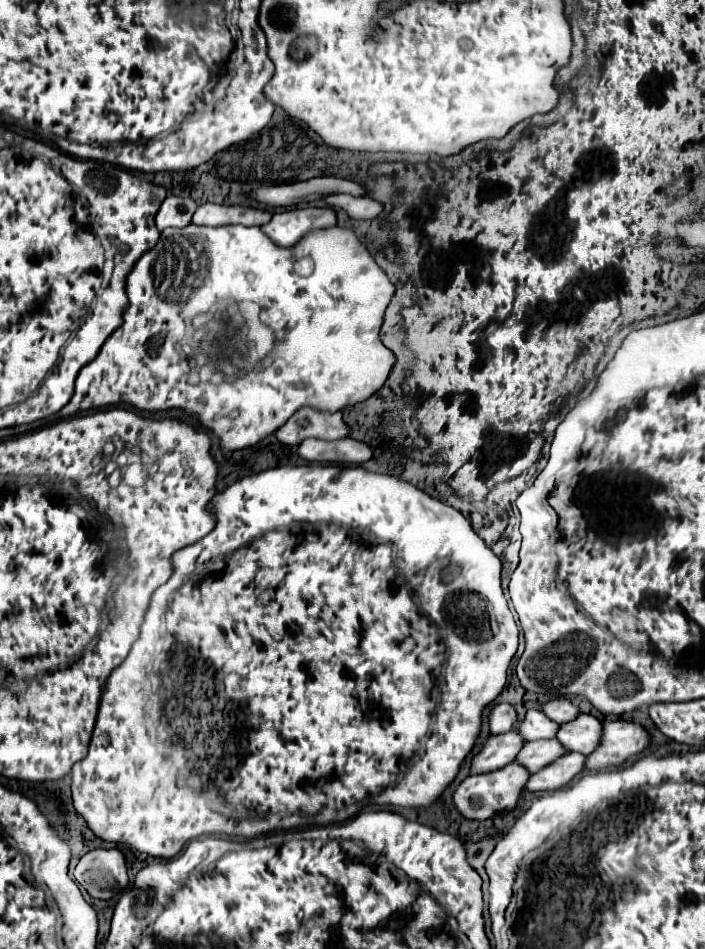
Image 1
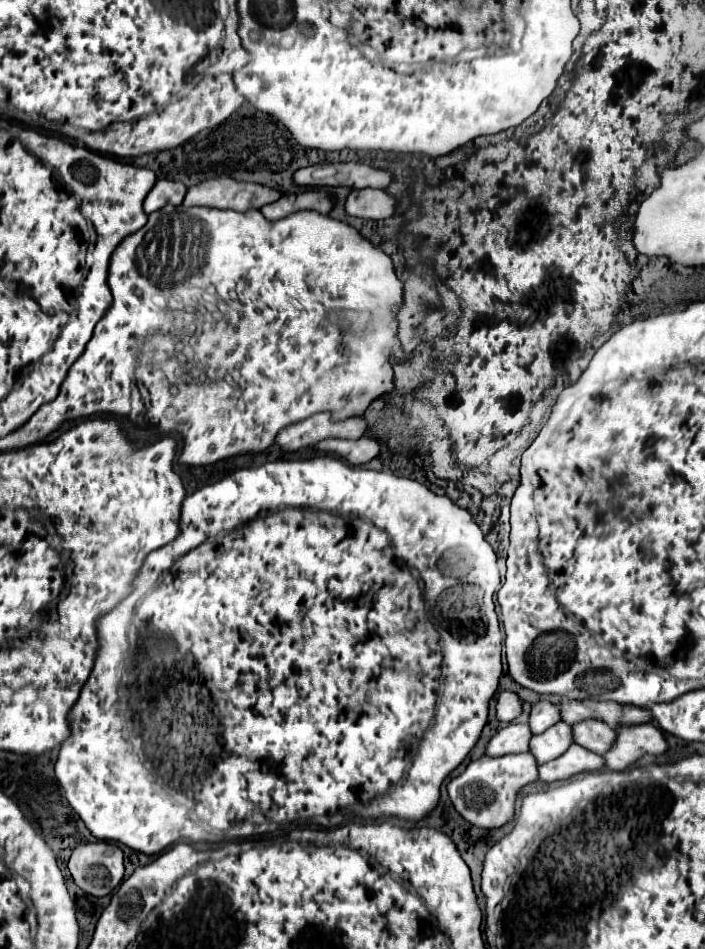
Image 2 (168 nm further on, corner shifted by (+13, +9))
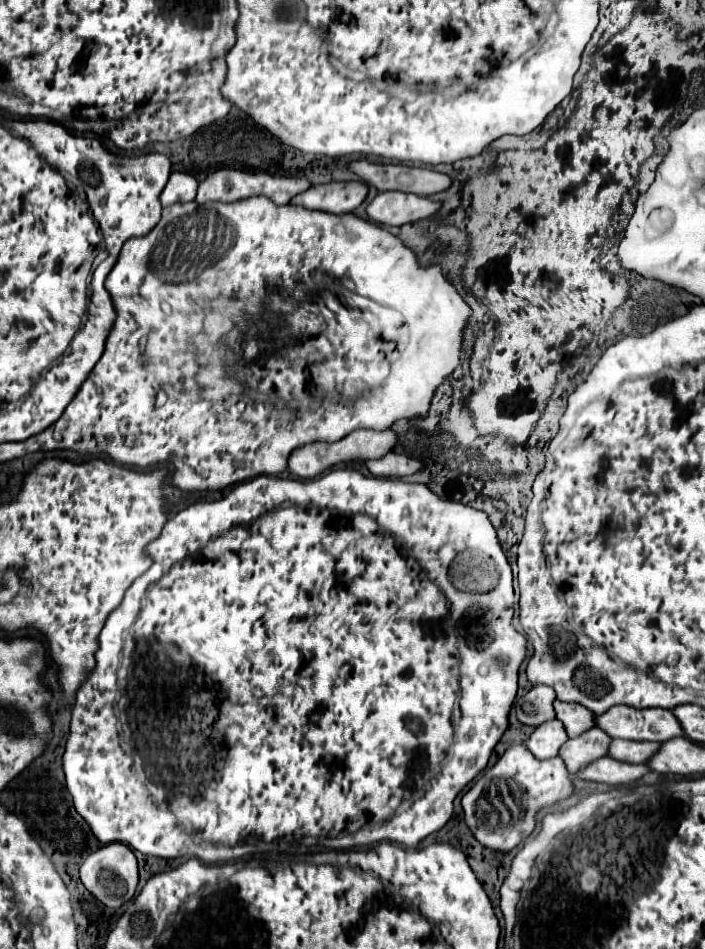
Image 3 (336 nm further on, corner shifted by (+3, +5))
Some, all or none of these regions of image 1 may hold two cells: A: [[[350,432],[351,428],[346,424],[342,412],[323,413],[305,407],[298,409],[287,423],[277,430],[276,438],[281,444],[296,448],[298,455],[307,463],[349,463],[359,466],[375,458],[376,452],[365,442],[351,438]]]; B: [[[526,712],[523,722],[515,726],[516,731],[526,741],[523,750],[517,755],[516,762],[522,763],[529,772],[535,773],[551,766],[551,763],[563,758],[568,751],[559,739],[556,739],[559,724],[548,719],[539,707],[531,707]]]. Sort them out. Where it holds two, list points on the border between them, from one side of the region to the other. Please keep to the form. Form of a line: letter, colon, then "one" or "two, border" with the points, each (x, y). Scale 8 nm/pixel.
A: two, border (349, 436), (333, 440), (309, 437), (305, 438), (297, 448)
B: two, border (555, 738), (540, 738), (526, 742)

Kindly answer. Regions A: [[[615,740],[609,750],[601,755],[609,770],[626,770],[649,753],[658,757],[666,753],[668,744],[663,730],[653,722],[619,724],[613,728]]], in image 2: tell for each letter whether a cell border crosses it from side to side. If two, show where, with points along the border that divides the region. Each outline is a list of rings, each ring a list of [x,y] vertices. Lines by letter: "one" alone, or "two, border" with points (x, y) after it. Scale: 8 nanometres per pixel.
A: one

